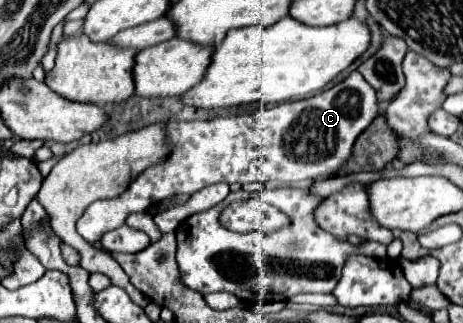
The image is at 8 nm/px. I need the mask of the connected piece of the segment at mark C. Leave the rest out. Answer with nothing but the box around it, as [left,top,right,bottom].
[76,71,378,243]

